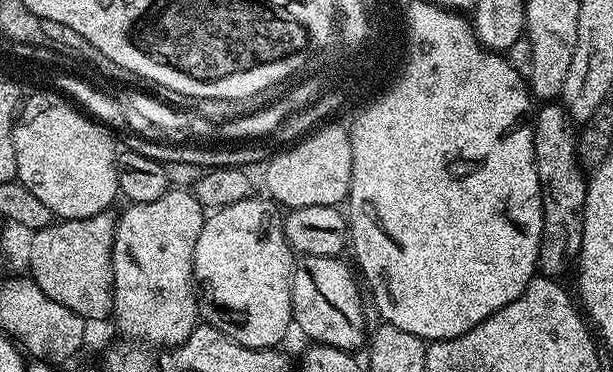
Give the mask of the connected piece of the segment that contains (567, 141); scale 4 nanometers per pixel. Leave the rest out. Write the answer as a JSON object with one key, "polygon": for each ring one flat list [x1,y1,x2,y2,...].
{"polygon":[[562,104,544,105,547,106,540,113,538,110,533,117,535,166,539,183,543,186,543,230,541,231,538,272,542,276,559,279,570,265,572,268,576,264,581,251,588,178,585,176,583,166,579,164,577,129,572,117]]}

